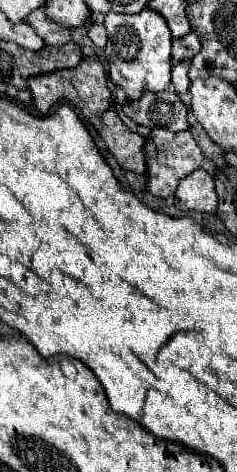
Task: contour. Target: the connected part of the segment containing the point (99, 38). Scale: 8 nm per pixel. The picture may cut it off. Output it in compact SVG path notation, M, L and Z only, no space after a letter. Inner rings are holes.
M94 21L94 25L88 27L88 37L94 41L94 45L104 47L106 45L106 27L102 21Z

